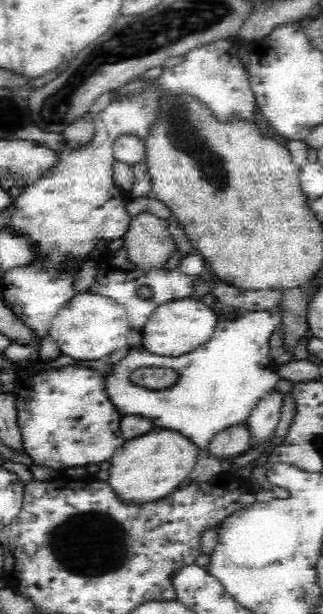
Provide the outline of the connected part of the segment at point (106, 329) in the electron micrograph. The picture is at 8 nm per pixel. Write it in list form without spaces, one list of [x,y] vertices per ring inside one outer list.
[[[88,291],[75,297],[64,305],[51,320],[47,337],[60,349],[60,353],[74,360],[93,361],[108,358],[111,353],[127,345],[127,335],[133,328],[126,318],[126,309],[115,301],[101,295],[91,295]]]

